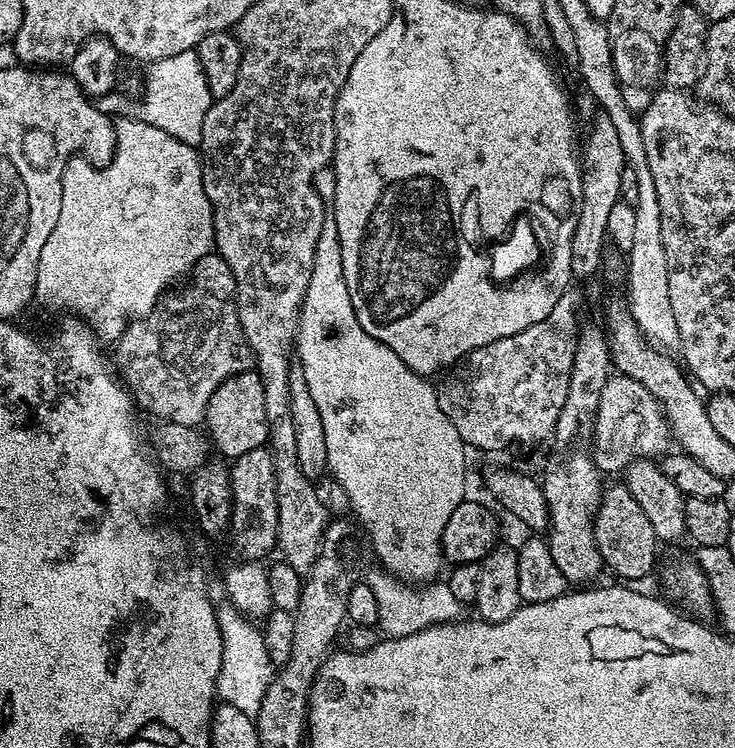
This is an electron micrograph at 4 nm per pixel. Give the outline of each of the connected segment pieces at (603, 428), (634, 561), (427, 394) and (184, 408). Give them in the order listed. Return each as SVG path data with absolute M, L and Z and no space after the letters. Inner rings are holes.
M621 374L609 376L606 386L602 386L602 396L598 398L596 425L592 431L594 459L596 467L600 469L601 473L616 472L616 474L620 474L634 460L663 457L671 449L668 447L673 447L673 444L668 419L664 415L661 403L656 400L654 394L646 386L642 386L641 382L636 382L634 378Z
M617 482L613 488L605 487L600 494L600 504L594 518L594 538L598 542L603 567L617 572L624 582L641 579L650 575L656 567L656 547L658 541L650 518L646 518L642 506L634 502L634 494L623 483Z
M326 218L326 219L324 219L324 221L323 221L323 222L322 222L322 234L318 234L318 246L314 246L314 266L313 266L313 267L312 267L312 273L311 273L311 274L310 274L310 284L309 284L309 285L308 285L308 286L306 286L306 294L305 294L305 295L304 295L304 301L303 301L303 302L302 302L302 306L301 306L301 307L300 307L300 319L299 319L299 321L298 321L298 323L297 323L297 326L296 326L296 338L295 338L295 341L294 341L294 352L295 352L295 355L296 355L296 356L297 356L297 357L298 357L298 362L299 362L299 364L300 364L300 365L301 365L301 366L302 366L302 374L306 374L306 386L310 386L310 394L311 394L311 395L312 395L312 396L313 396L313 398L314 398L314 403L315 403L315 404L317 404L317 406L318 406L318 414L319 414L319 416L321 416L321 417L322 417L322 427L324 427L324 430L325 430L325 433L326 433L326 458L327 458L327 459L328 459L328 472L329 472L329 473L330 473L330 476L331 476L331 479L332 479L332 480L333 480L333 481L336 481L336 482L338 482L338 483L341 483L341 484L342 484L342 487L343 487L343 489L344 489L344 490L346 490L346 498L347 498L347 499L348 499L348 503L349 503L349 505L350 505L350 508L351 508L351 511L352 511L352 512L353 512L353 513L354 513L354 512L355 512L355 511L356 511L356 516L357 516L357 517L356 517L356 516L355 516L355 519L356 519L356 520L357 520L357 521L358 521L358 524L359 524L359 520L358 520L358 519L360 519L360 524L361 524L361 526L362 526L362 527L364 527L364 528L365 528L365 530L366 530L366 531L368 531L368 536L369 536L369 538L370 538L370 539L372 539L372 548L373 548L373 550L374 550L374 551L376 551L376 556L377 556L377 558L378 558L378 559L380 559L380 560L381 560L381 562L379 562L379 563L380 563L380 564L381 564L381 565L383 565L383 567L384 567L384 568L385 568L385 569L387 569L387 571L388 571L388 572L390 572L390 573L392 573L392 575L393 575L393 576L396 576L396 577L399 577L399 578L400 578L400 579L401 579L401 580L403 580L403 581L405 581L405 582L432 582L432 581L435 581L435 580L436 580L436 579L437 579L437 577L439 577L439 576L440 576L440 574L439 574L439 572L440 572L440 564L441 564L441 565L443 565L443 564L444 564L444 563L445 563L445 559L444 559L444 554L443 554L443 552L441 552L441 550L440 550L440 535L441 535L441 534L442 534L442 530L446 530L446 522L447 522L447 521L448 521L448 520L449 520L449 518L450 518L450 514L454 514L454 506L458 506L458 505L459 505L459 504L461 504L461 502L462 502L462 501L464 501L464 499L466 499L466 492L464 492L464 451L466 451L466 445L465 445L465 442L464 442L464 439L462 439L462 438L461 438L461 437L460 437L460 435L459 435L459 434L458 434L458 430L454 430L454 422L450 422L450 418L446 418L446 414L442 414L442 406L438 406L438 398L437 398L437 397L436 397L436 390L435 390L435 387L434 387L434 384L433 384L433 381L432 381L432 380L431 380L431 379L428 379L428 378L425 378L425 377L422 377L422 376L419 376L419 374L417 374L417 372L415 372L415 371L414 371L414 370L410 370L410 366L406 366L406 362L402 362L402 358L398 358L398 354L394 354L394 350L390 350L390 346L386 346L386 345L385 345L385 344L383 344L383 343L382 343L382 342L378 342L378 338L370 338L370 334L366 334L366 330L362 330L362 322L358 322L358 314L354 314L354 306L353 306L353 305L352 305L352 303L351 303L351 302L350 302L350 290L346 290L346 278L345 278L345 277L344 277L344 275L343 275L343 274L342 274L342 246L341 246L341 245L340 245L340 243L339 243L339 242L338 242L338 226L337 226L337 225L336 225L336 224L335 224L335 222L333 222L333 220L332 220L332 219L331 219L331 218Z
M224 308L222 313L222 329L224 328L224 349L214 351L208 358L198 359L194 368L185 372L170 369L165 362L151 352L145 352L133 358L132 365L125 370L123 379L135 403L140 404L152 416L160 416L161 421L170 424L181 424L187 428L196 428L206 414L206 406L210 402L210 394L222 386L222 382L231 376L253 371L252 351L242 334L242 326L238 322L238 314L232 316L232 308Z

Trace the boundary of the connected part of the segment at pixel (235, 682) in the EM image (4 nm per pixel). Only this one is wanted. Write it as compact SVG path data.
M230 603L219 605L216 617L223 642L222 666L216 679L217 697L223 703L235 706L242 713L254 718L261 709L263 695L266 694L276 669L266 650L264 635Z

